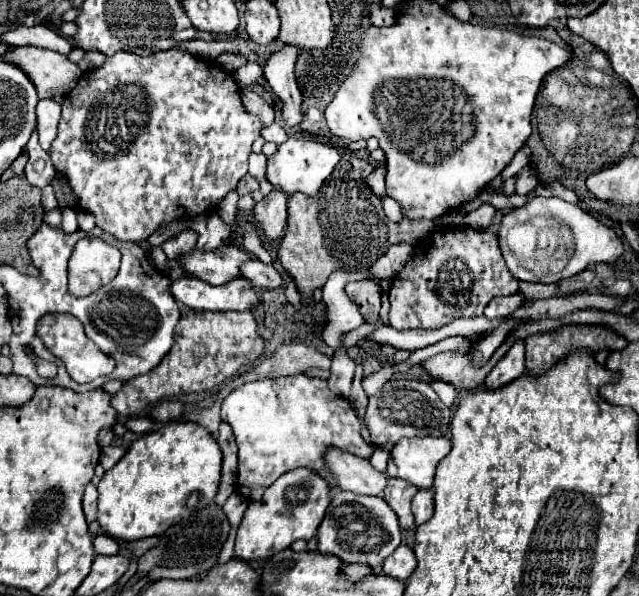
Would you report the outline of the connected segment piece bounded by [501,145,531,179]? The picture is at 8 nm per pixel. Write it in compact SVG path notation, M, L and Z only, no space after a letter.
M527 145L523 146L515 154L514 158L506 166L506 168L502 171L501 176L503 179L507 179L507 178L514 176L519 170L521 170L523 167L529 164L530 162L529 157L527 153L525 153L524 151L530 151L530 157L531 157L530 148Z

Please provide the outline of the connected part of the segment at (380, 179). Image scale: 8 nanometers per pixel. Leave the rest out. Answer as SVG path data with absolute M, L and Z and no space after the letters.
M380 166L376 168L370 176L368 176L368 184L372 186L372 192L376 196L386 196L386 188L384 188L384 176L386 176L386 168Z

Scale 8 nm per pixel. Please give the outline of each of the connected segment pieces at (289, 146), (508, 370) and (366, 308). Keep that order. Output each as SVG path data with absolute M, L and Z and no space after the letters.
M288 138L284 144L278 146L276 154L268 156L266 178L270 180L270 184L274 188L286 192L288 196L294 194L294 192L314 196L320 190L320 186L324 184L324 180L332 174L338 160L340 160L340 152L330 144L322 144L322 142L316 142L316 140Z
M516 342L510 352L492 368L486 376L486 388L496 390L498 386L510 384L510 380L524 374L524 342Z
M348 282L348 298L360 308L366 322L376 322L380 312L380 288L376 282Z

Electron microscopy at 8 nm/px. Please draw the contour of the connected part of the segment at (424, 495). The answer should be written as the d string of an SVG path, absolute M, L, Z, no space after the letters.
M420 490L412 500L412 512L416 518L416 526L430 520L434 514L434 492L432 490Z

